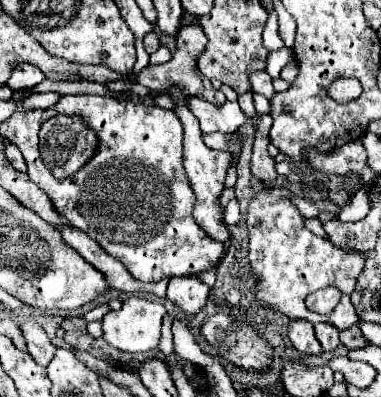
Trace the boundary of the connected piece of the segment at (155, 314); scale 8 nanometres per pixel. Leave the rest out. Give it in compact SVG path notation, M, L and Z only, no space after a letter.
M130 297L124 301L122 309L110 311L102 319L104 327L104 341L110 343L112 347L128 353L146 353L158 347L160 341L160 327L162 327L162 317L166 315L166 309L160 301L144 299L144 297Z

